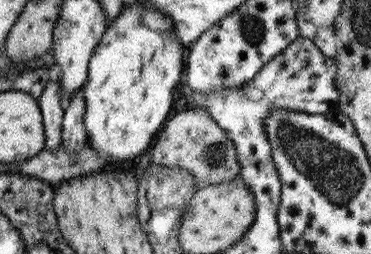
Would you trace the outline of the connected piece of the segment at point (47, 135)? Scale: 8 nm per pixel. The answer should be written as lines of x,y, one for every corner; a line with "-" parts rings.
57,80
48,82
37,99
43,121
44,149
52,150
52,152
58,148
58,144
61,142
63,110
60,102
62,98
57,90
57,86
59,86

